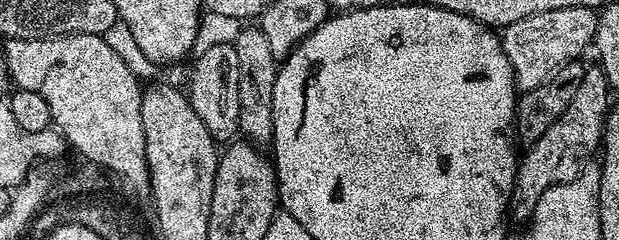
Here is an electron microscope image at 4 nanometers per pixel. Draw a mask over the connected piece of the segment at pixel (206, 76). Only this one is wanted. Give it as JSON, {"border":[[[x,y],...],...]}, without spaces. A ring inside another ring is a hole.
{"border":[[[233,43],[201,50],[193,60],[194,69],[190,72],[190,88],[188,87],[192,110],[196,110],[196,118],[204,122],[208,134],[212,134],[216,142],[233,141],[239,135],[240,114],[240,62],[236,62]]]}

